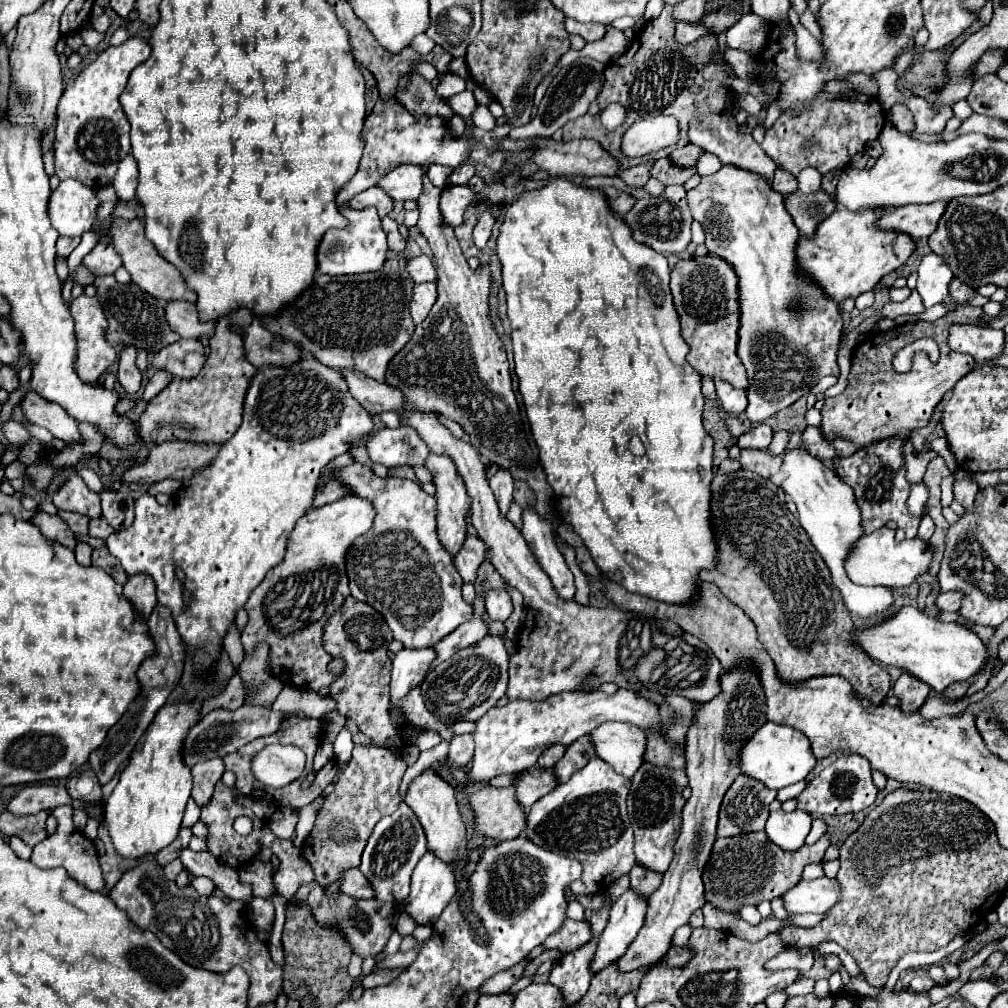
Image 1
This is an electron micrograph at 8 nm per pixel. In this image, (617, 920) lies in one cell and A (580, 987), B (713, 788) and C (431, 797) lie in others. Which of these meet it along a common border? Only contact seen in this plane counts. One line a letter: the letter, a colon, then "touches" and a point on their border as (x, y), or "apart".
A: touches (594, 954)
B: touches (638, 931)
C: apart

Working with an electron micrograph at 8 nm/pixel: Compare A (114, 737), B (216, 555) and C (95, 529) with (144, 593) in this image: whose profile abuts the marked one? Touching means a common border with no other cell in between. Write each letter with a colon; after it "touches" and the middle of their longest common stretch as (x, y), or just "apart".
A: touches (151, 612)
B: touches (152, 580)
C: apart

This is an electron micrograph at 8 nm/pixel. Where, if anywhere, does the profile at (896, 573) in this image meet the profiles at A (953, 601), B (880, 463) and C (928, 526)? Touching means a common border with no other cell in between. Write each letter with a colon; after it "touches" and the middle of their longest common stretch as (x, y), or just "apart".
A: apart
B: touches (875, 530)
C: touches (922, 537)

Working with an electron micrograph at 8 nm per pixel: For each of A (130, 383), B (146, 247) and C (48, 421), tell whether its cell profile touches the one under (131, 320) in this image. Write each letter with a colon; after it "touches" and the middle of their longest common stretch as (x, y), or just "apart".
A: touches (133, 345)
B: touches (147, 291)
C: apart

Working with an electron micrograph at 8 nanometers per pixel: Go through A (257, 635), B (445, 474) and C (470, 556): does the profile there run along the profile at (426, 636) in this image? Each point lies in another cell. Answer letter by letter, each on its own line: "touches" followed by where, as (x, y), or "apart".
A: touches (358, 537)
B: touches (436, 530)
C: touches (457, 570)

